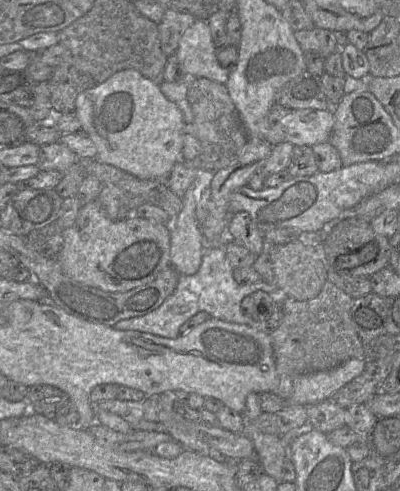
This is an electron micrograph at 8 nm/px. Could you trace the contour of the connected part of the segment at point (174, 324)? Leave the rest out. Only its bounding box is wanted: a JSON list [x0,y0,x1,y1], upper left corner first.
[113,247,277,339]

